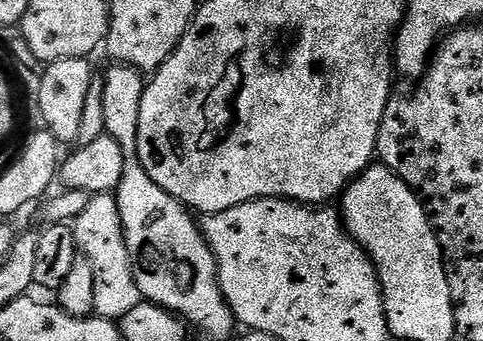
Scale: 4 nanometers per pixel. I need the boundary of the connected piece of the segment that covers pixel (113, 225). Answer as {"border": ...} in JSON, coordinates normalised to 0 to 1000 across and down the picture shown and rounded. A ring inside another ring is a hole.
{"border":[[[199,566],[186,592],[166,619],[166,630],[149,651],[153,716],[159,739],[190,771],[190,806],[199,806],[199,889],[195,918],[207,930],[251,935],[282,900],[282,889],[296,880],[294,859],[282,842],[275,818],[275,783],[269,780],[265,724],[259,721],[259,689],[253,680],[251,642],[244,636],[242,584],[236,566]]]}

